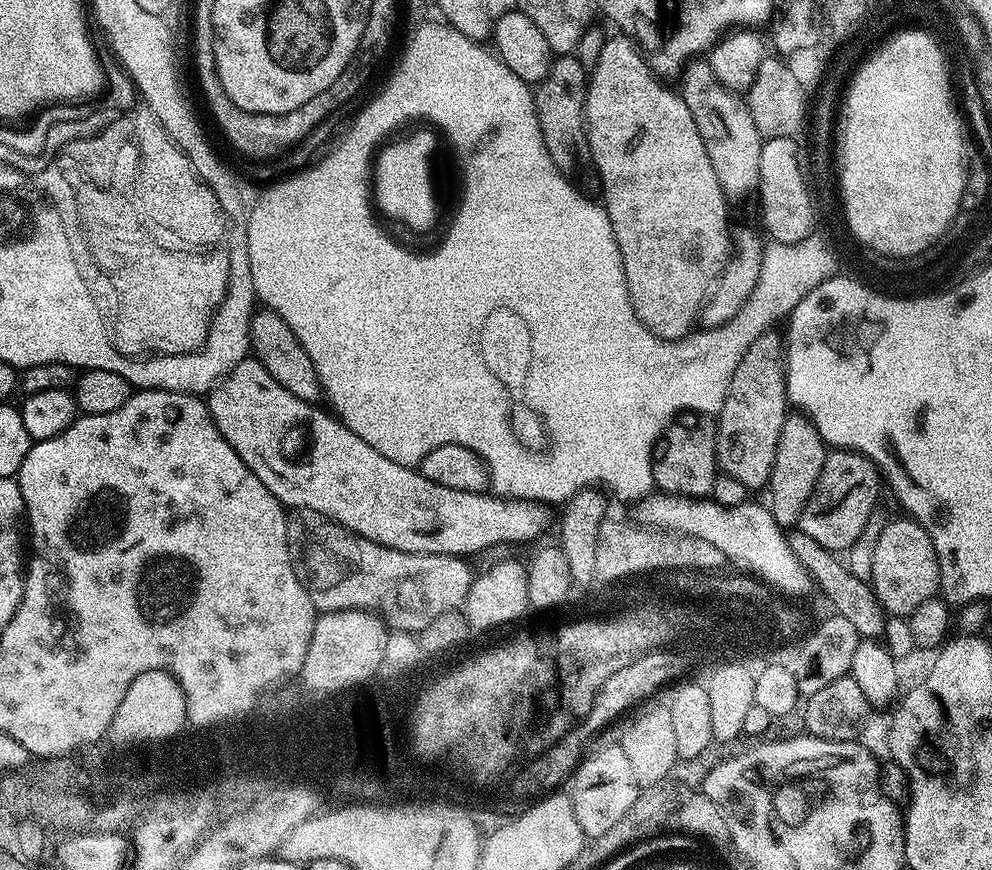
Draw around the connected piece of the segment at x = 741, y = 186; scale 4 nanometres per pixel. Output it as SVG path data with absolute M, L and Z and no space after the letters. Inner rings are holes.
M693 58L683 65L679 80L678 91L684 97L694 124L698 126L698 134L702 134L702 142L710 154L714 174L718 174L725 197L735 202L747 192L755 193L760 183L764 140L758 126L754 126L754 118L750 118L747 99L721 81L704 58Z

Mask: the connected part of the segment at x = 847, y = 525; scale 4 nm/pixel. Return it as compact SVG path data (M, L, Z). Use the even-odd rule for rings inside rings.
M829 451L814 494L806 502L799 531L814 538L818 545L835 554L843 554L860 540L872 520L872 511L880 500L882 477L876 463L857 452Z

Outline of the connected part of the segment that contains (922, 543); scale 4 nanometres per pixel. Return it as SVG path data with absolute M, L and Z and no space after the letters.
M903 519L890 521L876 536L876 545L872 548L870 585L885 613L907 618L911 612L918 610L918 606L922 606L922 602L926 602L926 598L940 592L940 567L934 542L930 542L930 534L926 534L926 530L922 530L922 526L916 520Z

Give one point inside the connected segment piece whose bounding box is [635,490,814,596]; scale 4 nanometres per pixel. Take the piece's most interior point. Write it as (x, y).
(750, 538)

